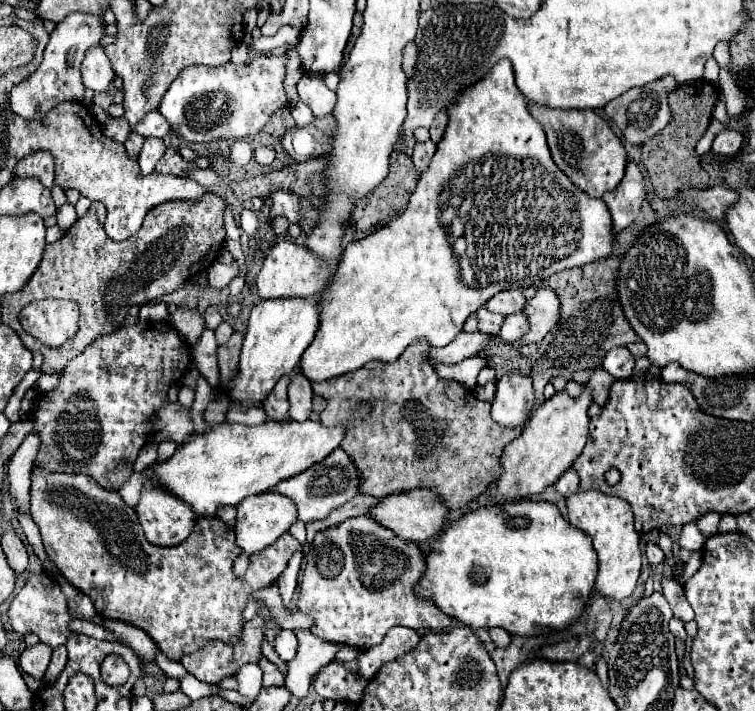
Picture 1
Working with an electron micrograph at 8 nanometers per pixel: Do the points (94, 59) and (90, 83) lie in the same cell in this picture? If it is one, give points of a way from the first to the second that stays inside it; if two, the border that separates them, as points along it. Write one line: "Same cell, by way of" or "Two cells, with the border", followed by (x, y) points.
Same cell, by way of (93, 71)

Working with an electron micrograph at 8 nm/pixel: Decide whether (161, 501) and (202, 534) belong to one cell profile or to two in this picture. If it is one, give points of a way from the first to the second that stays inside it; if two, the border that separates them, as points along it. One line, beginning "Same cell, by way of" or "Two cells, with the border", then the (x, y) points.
Two cells, with the border (135, 508), (147, 541), (159, 547), (174, 547), (185, 541), (194, 529), (196, 517)

